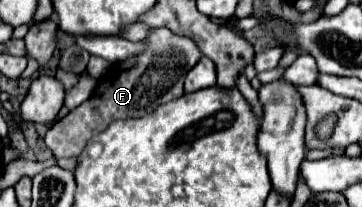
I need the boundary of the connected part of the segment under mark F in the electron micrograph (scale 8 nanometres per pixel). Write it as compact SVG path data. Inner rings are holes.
M154 28L144 42L146 48L140 54L112 64L108 72L98 80L94 94L48 128L44 140L56 158L78 156L84 150L86 142L92 136L100 134L112 120L140 118L184 94L184 76L188 70L192 70L192 66L196 66L202 56L194 40L176 36L168 28Z

